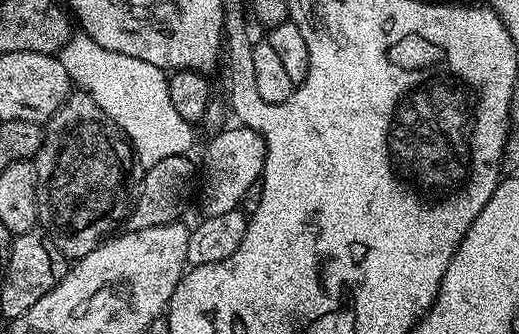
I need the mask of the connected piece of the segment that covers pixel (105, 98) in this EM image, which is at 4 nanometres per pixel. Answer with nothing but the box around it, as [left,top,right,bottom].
[57,31,193,166]

